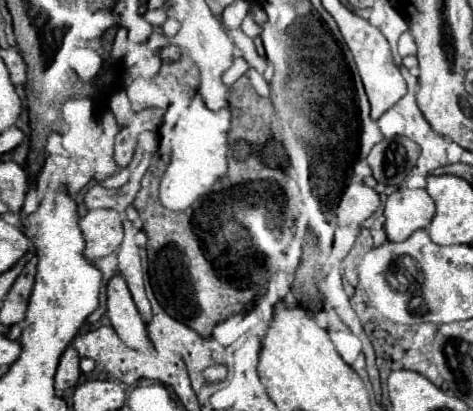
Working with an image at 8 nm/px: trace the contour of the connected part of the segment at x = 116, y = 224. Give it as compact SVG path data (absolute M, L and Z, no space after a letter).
M106 208L88 210L88 214L80 220L80 230L86 242L84 256L94 262L98 258L116 252L116 248L124 238L122 222L124 222L122 214L114 210L106 210Z

